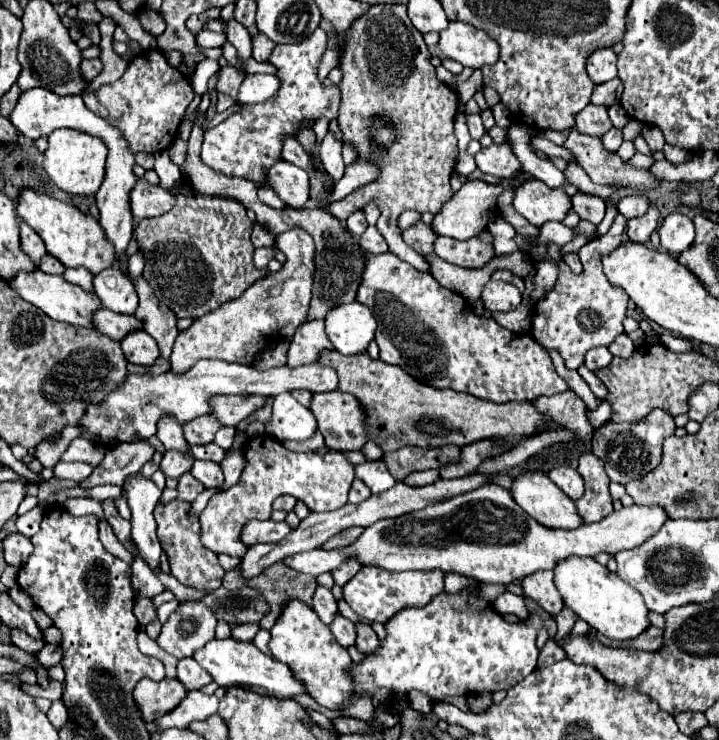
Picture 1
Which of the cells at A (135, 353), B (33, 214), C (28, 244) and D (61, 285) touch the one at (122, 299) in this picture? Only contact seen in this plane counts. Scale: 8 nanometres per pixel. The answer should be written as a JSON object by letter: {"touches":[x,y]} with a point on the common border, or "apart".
{"A":"apart","B":{"touches":[105,268]},"C":"apart","D":{"touches":[98,298]}}

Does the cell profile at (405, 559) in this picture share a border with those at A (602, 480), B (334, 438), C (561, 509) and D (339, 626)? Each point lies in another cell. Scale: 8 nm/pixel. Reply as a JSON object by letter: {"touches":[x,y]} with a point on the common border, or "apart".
{"A":{"touches":[599,520]},"B":"apart","C":{"touches":[537,520]},"D":"apart"}

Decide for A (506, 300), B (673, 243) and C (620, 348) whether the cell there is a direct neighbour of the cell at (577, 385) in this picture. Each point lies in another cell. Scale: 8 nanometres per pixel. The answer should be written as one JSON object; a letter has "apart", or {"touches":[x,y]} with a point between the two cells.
{"A":"apart","B":"apart","C":"apart"}

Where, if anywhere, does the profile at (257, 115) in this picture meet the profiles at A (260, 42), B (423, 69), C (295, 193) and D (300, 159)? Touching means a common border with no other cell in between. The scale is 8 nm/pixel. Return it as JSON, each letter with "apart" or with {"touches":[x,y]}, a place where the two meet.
{"A":{"touches":[271,53]},"B":{"touches":[340,100]},"C":{"touches":[270,168]},"D":{"touches":[282,142]}}

